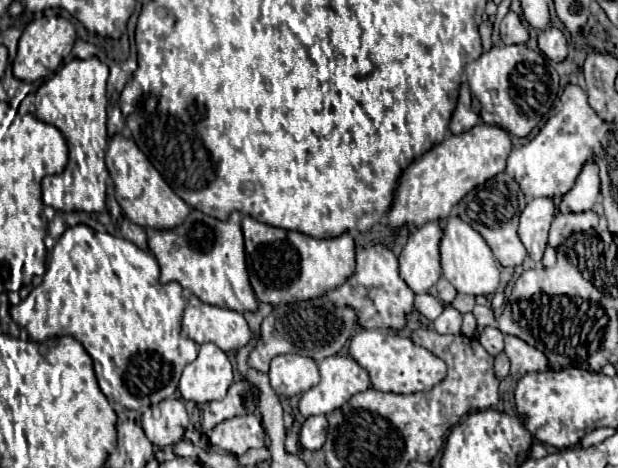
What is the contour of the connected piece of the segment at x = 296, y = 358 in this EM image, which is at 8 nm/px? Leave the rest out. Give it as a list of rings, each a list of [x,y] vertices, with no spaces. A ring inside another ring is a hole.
[[[277,355],[269,369],[271,387],[281,397],[305,393],[319,383],[317,363],[303,355]]]

